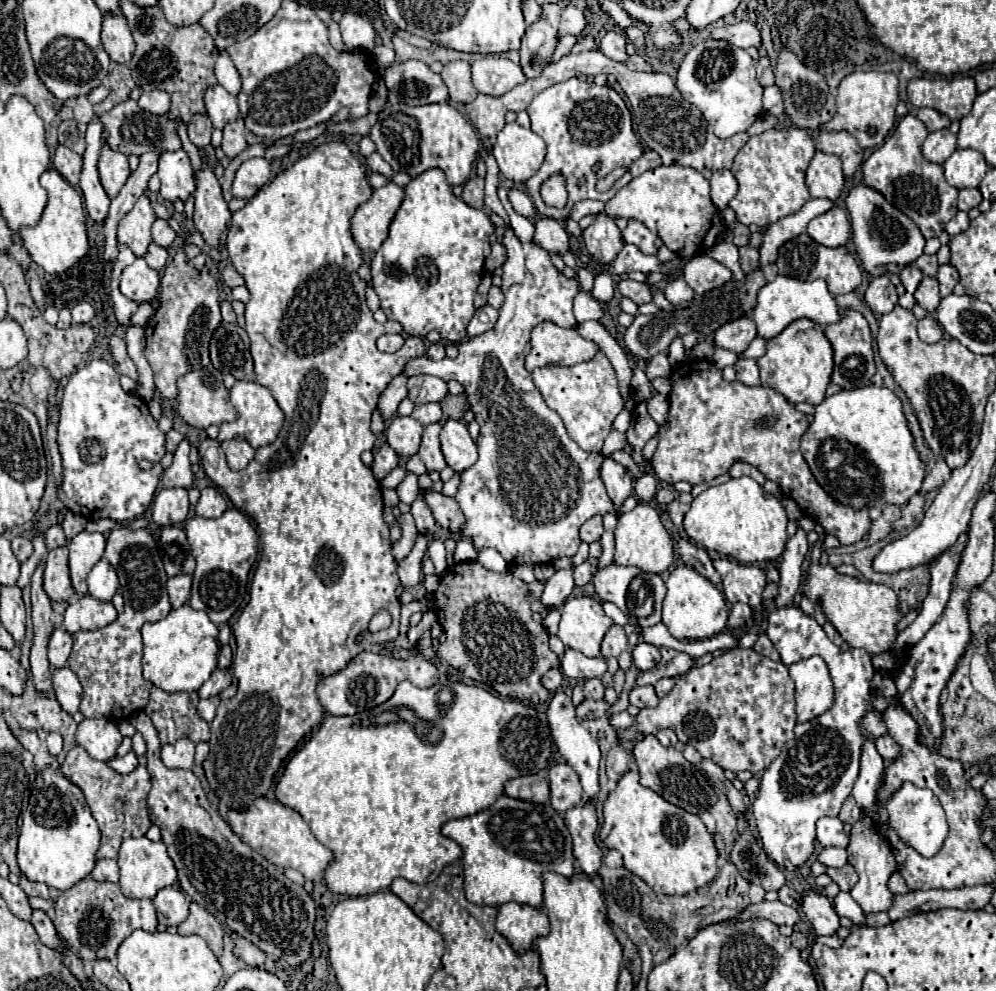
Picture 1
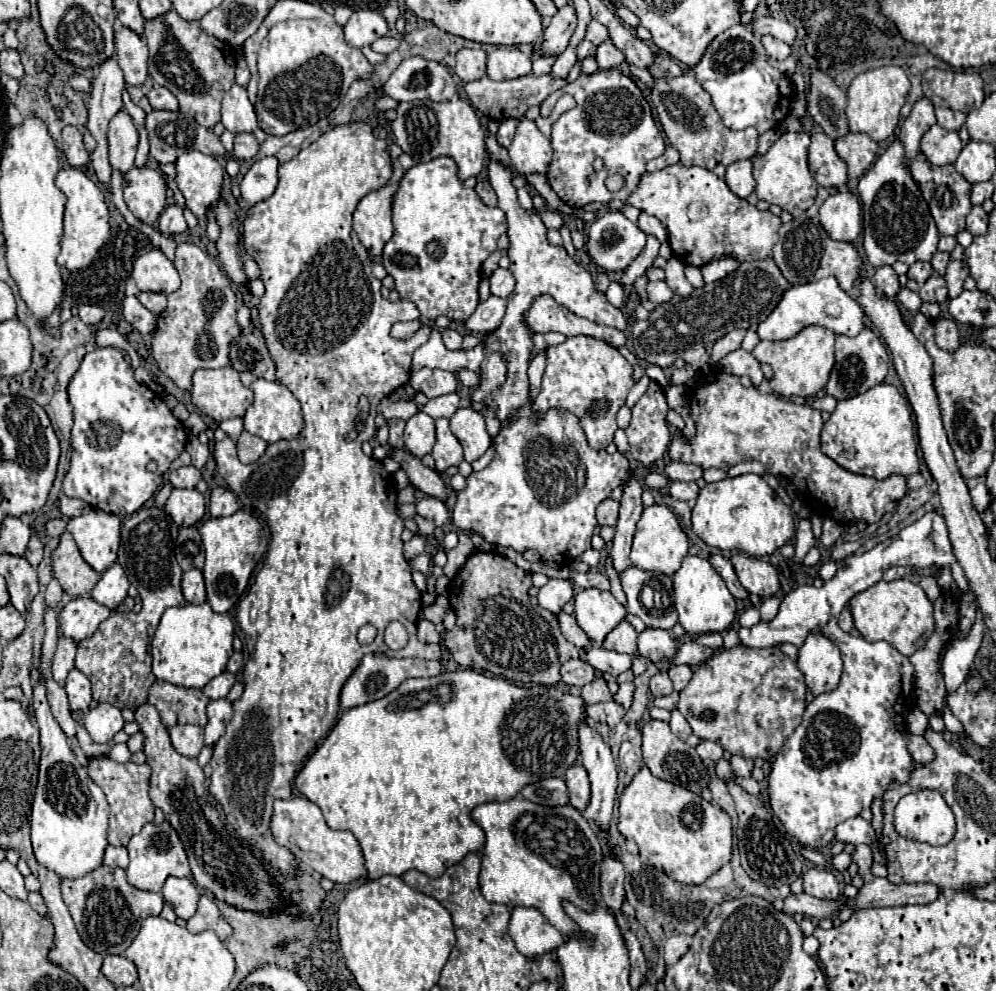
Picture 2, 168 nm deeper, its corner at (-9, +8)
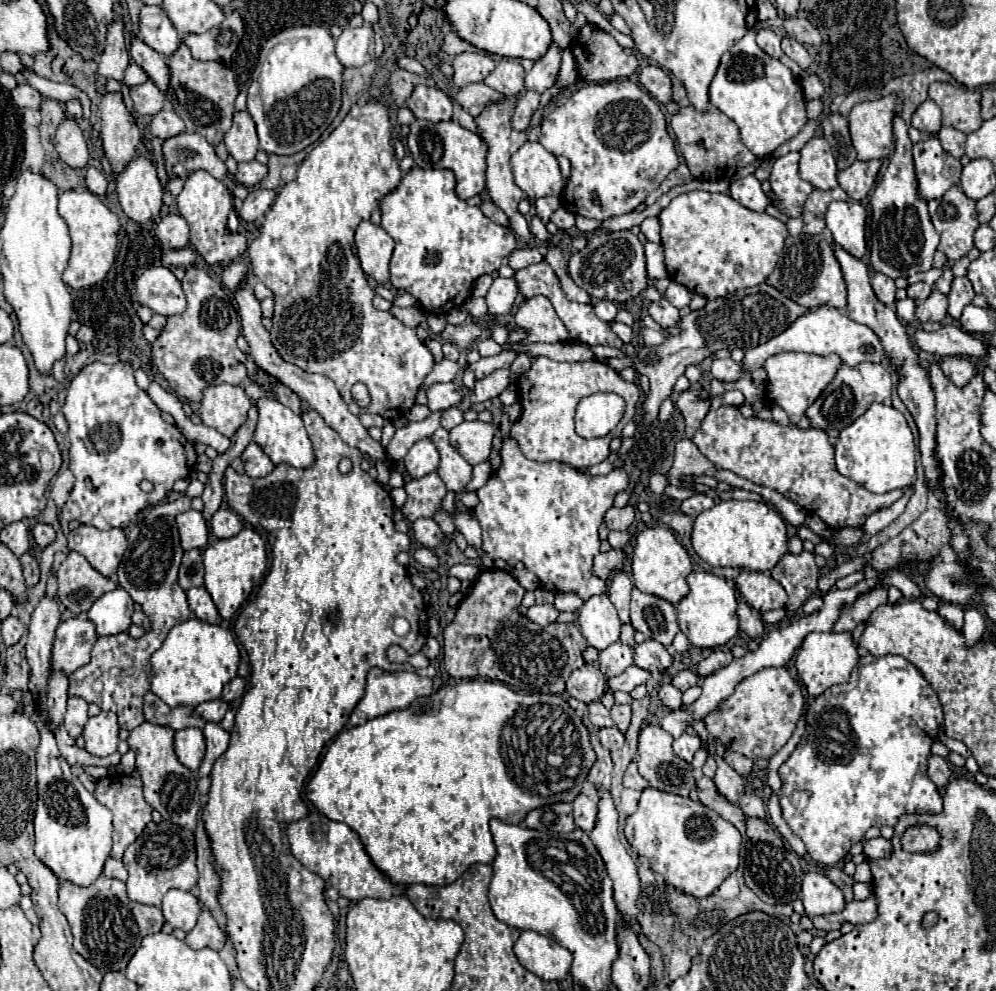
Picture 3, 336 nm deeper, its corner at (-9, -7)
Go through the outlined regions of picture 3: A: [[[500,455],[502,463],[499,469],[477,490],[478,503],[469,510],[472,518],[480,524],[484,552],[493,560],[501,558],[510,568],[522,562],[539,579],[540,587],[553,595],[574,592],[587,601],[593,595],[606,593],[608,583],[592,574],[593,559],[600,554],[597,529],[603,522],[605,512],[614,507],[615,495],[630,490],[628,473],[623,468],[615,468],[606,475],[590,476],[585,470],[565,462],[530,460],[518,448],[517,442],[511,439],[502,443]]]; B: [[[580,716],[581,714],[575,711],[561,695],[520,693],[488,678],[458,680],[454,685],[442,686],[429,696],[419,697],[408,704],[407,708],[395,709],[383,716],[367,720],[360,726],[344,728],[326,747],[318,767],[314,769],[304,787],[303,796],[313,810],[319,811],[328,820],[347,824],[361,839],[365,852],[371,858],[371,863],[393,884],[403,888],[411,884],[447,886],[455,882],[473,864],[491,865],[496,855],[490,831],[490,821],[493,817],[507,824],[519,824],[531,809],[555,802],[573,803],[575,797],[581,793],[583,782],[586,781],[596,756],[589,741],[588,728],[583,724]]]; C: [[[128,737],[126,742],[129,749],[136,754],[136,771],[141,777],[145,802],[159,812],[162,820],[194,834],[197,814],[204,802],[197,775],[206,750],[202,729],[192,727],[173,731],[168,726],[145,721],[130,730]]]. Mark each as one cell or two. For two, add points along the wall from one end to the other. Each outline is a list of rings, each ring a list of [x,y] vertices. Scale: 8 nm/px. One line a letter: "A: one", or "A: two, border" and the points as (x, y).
A: one
B: one
C: two, border (175, 731), (173, 735), (174, 754), (184, 765), (196, 773)

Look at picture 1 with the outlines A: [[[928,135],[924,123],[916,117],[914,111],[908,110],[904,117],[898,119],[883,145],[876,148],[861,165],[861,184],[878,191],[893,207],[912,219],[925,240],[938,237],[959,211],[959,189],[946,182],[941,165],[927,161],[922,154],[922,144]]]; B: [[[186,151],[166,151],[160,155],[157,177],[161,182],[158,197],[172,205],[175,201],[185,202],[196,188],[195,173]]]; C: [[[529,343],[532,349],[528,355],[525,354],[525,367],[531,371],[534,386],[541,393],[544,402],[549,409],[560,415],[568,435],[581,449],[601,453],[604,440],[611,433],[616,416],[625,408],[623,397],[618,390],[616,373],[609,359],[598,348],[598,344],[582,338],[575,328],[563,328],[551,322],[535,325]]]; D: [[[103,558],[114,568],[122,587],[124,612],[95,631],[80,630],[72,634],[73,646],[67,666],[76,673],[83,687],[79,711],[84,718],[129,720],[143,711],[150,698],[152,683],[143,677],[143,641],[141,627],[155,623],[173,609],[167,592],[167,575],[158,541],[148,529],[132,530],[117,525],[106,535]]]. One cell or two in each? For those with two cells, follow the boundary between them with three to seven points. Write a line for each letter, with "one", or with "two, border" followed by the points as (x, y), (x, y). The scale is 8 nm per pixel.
A: one
B: one
C: two, border (601, 350), (584, 362), (578, 362), (570, 366), (548, 364), (535, 368), (531, 372)
D: one

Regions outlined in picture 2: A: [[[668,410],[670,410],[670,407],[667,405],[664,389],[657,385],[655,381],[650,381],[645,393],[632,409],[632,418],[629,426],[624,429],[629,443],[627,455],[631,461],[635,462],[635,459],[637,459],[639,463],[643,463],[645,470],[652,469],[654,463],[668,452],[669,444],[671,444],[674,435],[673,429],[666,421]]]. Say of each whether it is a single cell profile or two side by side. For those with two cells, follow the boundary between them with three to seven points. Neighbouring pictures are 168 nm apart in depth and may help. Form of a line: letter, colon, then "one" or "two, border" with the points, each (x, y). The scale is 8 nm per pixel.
A: one

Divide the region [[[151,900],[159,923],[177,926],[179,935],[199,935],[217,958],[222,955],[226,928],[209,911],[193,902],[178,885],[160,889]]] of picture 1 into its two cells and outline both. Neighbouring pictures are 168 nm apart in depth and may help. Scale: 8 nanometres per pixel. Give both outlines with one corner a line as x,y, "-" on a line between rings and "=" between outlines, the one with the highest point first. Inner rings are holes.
178,885
160,889
151,899
156,911
157,921
164,926
178,926
189,915
191,898
=
190,902
187,919
177,927
179,935
199,935
206,941
217,958
222,955
226,928
216,920
214,915
198,903

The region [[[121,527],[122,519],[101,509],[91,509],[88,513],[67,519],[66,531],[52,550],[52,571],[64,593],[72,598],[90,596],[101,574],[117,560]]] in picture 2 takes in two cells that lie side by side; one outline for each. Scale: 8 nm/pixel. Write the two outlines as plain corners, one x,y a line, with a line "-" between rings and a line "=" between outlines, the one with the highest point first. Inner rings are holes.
91,509
88,513
67,519
67,532
73,535
77,542
79,551
87,561
91,568
95,569
98,573
104,573
111,565
114,565
120,547
120,532
122,527
122,519
113,513
101,511
101,509
=
67,530
58,538
58,543
58,546
53,547
52,550
52,571
54,577
59,580
63,592
71,595
72,598
90,596
93,587
99,582
102,573
95,571
83,559
79,547
77,547
77,542

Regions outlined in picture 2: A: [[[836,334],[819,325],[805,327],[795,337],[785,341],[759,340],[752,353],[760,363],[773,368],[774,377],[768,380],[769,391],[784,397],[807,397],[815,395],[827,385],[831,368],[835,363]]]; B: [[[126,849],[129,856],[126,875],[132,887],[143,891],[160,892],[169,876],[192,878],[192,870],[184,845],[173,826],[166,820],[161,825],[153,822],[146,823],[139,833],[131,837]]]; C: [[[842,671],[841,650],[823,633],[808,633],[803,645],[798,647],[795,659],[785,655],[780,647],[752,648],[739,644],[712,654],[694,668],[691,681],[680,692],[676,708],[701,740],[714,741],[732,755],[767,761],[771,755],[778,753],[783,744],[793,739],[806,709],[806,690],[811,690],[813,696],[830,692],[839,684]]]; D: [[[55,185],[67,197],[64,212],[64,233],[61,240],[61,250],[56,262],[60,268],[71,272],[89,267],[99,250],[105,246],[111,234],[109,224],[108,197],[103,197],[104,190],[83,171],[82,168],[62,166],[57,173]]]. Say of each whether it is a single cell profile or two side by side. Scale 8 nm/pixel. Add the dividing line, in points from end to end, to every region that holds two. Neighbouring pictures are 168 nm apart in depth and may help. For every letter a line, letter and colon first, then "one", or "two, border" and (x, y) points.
A: one
B: one
C: two, border (795, 659), (794, 661), (803, 675), (807, 688)
D: one

